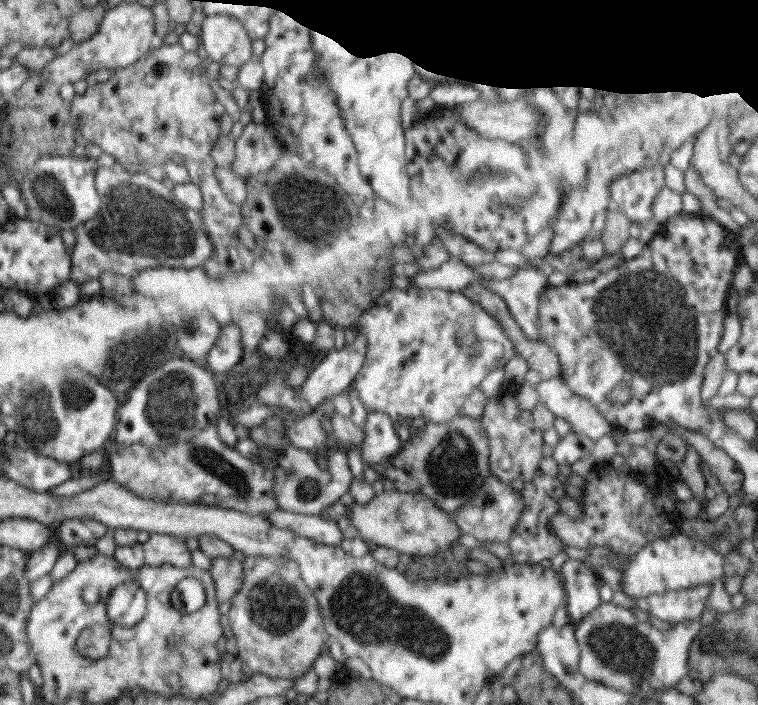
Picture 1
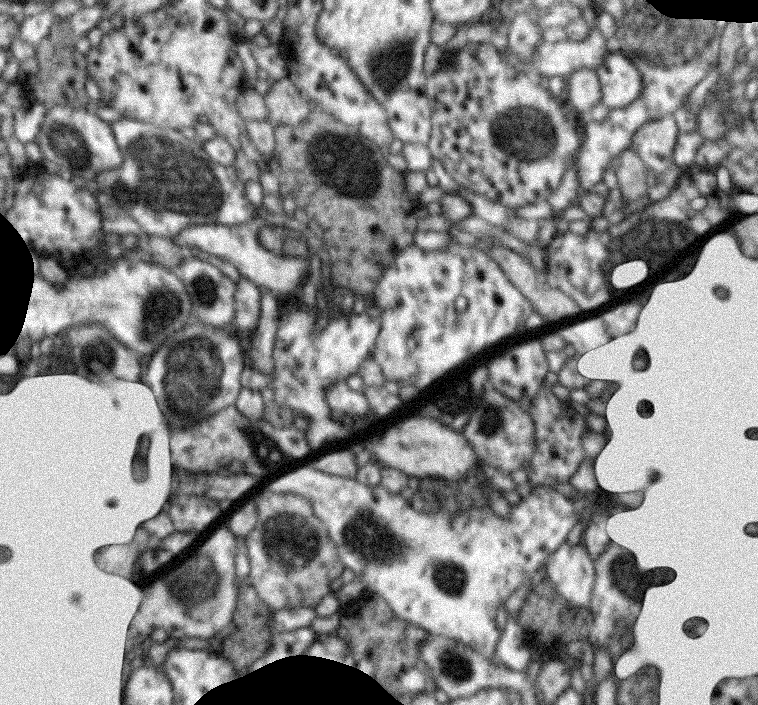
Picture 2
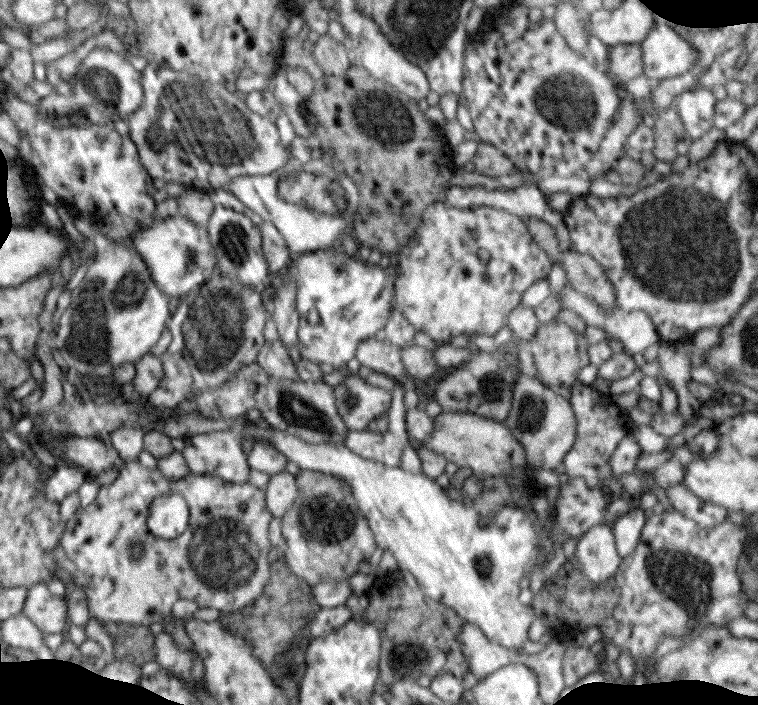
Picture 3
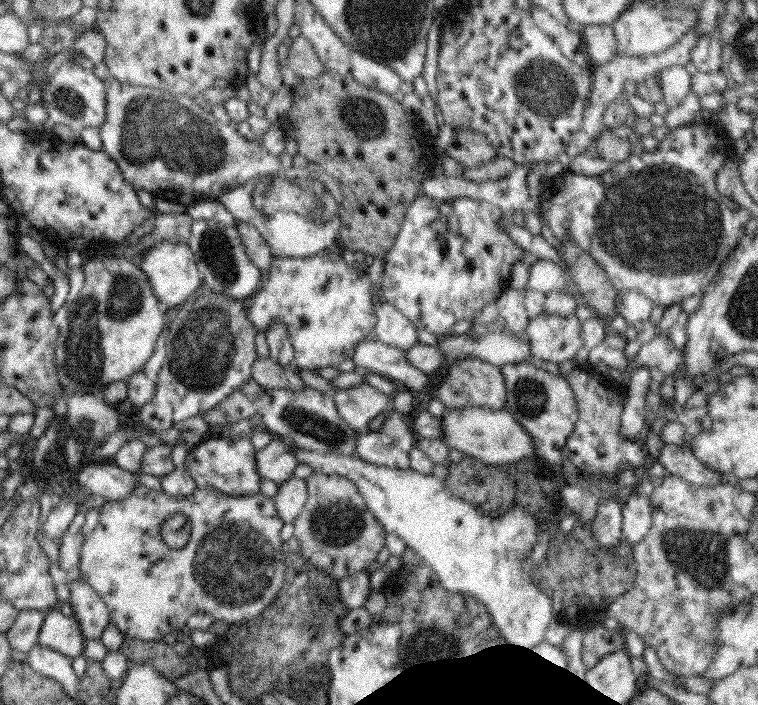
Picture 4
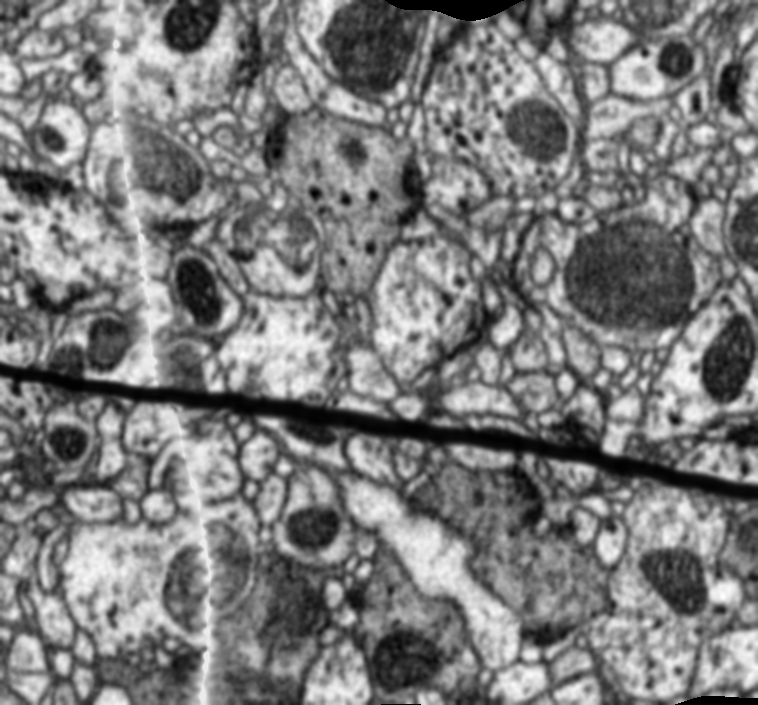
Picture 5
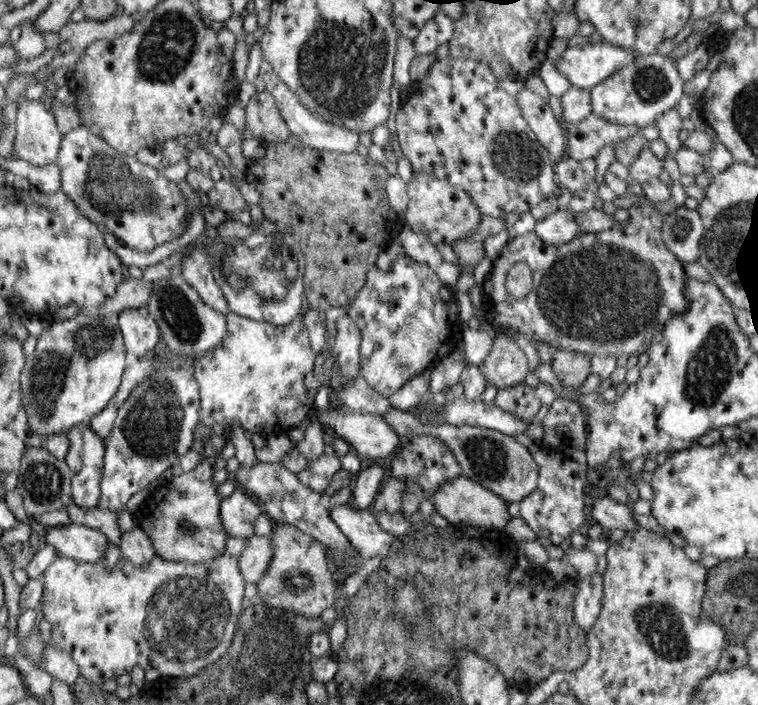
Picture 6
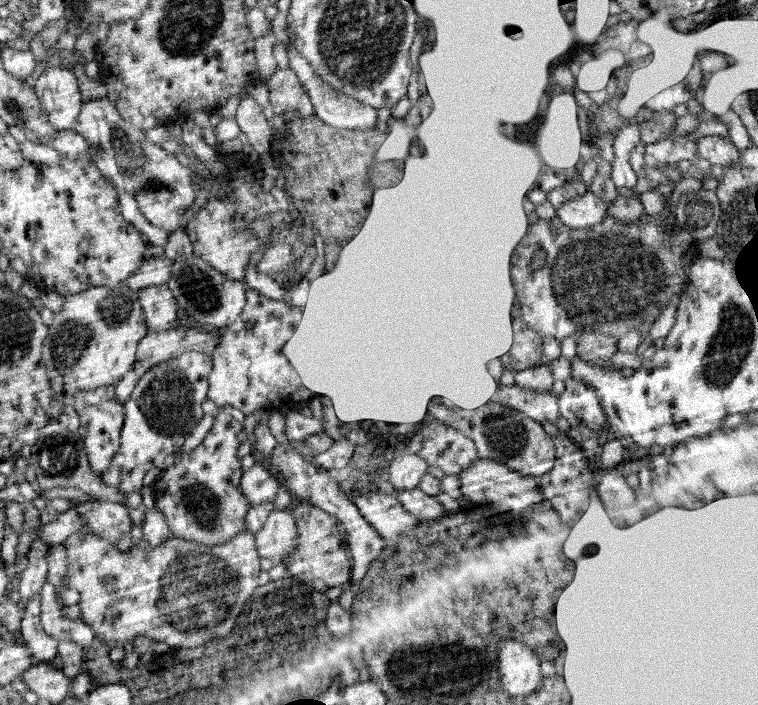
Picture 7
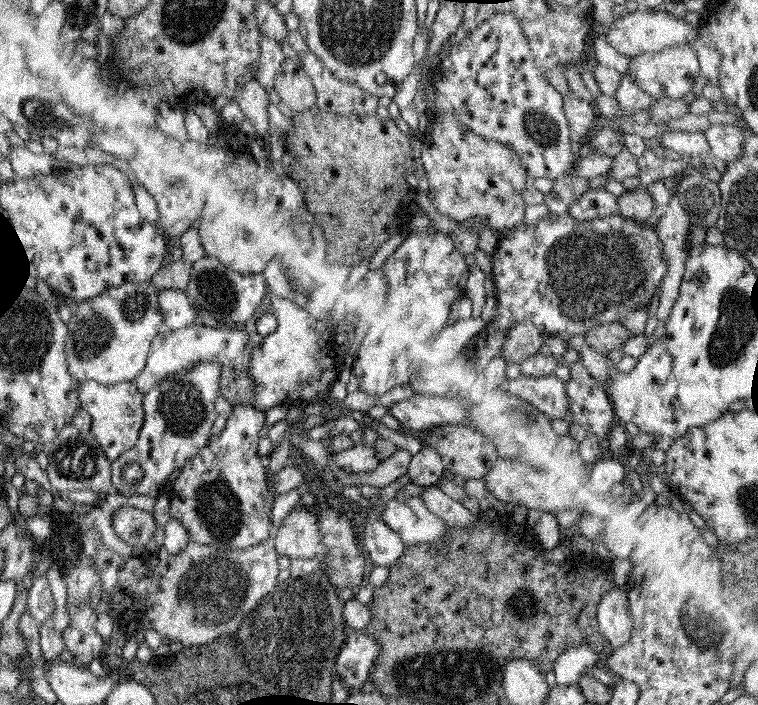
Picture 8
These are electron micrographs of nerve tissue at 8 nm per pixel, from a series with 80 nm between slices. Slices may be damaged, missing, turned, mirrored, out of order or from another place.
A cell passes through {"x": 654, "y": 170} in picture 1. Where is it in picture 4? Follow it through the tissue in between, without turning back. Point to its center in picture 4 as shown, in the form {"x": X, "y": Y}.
{"x": 675, "y": 82}

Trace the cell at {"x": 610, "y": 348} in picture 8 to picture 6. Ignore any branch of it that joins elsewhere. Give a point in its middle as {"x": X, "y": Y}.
{"x": 571, "y": 369}

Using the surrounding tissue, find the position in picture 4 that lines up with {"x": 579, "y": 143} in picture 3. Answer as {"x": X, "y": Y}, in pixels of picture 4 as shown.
{"x": 553, "y": 125}

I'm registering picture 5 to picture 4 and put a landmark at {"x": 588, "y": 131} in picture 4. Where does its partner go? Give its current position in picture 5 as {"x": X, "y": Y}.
{"x": 571, "y": 175}

